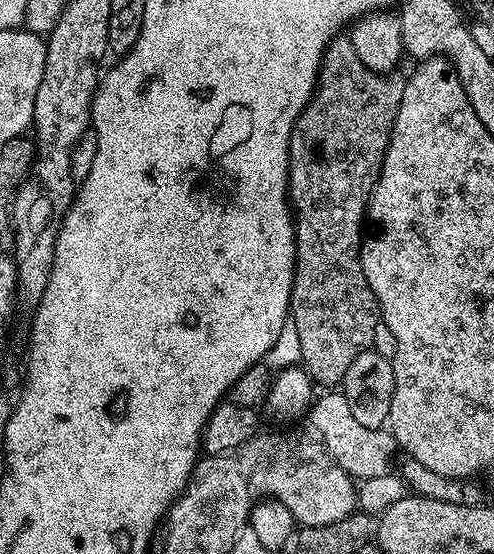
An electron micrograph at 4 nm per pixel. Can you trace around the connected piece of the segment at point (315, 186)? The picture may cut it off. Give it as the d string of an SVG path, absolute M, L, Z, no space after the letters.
M340 35L323 52L323 63L319 66L319 79L315 86L315 95L311 102L303 109L303 114L297 119L297 123L291 132L291 162L287 168L287 183L289 186L289 200L295 219L295 278L291 288L291 312L289 314L290 324L295 325L295 337L299 340L299 353L303 356L302 368L307 370L312 382L316 386L323 387L342 386L345 379L345 371L357 355L364 353L366 349L372 348L374 343L374 332L381 318L379 315L379 304L377 295L369 287L365 279L365 271L361 267L359 258L359 247L361 238L365 233L365 218L367 215L367 202L371 200L371 193L375 190L375 183L379 179L379 172L383 166L383 160L387 154L387 138L393 131L393 123L397 119L397 111L401 107L401 95L405 95L405 77L399 71L386 73L374 73L357 59L357 51L353 47L350 36Z

